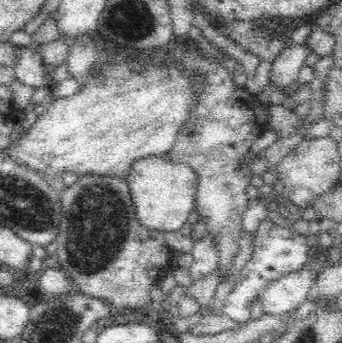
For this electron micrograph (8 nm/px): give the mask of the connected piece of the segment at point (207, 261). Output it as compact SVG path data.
M206 230L205 235L199 241L192 243L193 261L188 271L193 282L203 279L205 275L213 273L215 269L220 267L217 245L216 235L211 230Z

